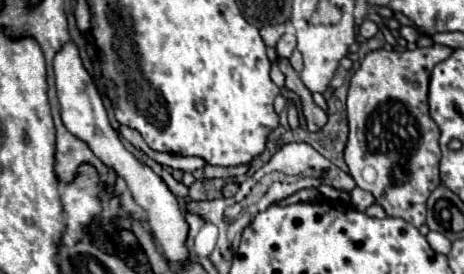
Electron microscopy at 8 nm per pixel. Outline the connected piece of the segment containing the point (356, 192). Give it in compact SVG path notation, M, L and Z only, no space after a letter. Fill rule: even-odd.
M358 186L350 192L350 196L352 196L352 204L354 204L354 208L360 210L360 212L364 212L368 206L372 206L372 204L376 202L374 196L372 196L370 192L366 192L366 190L358 188Z

